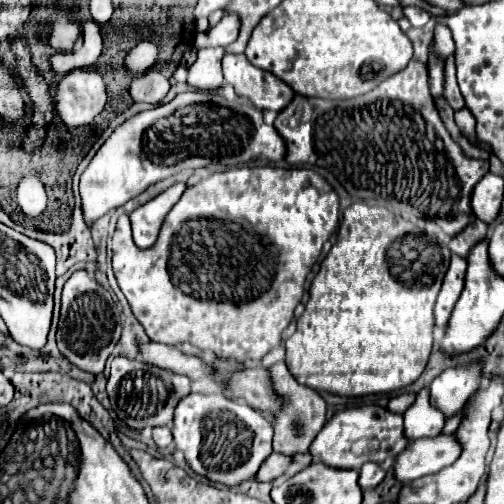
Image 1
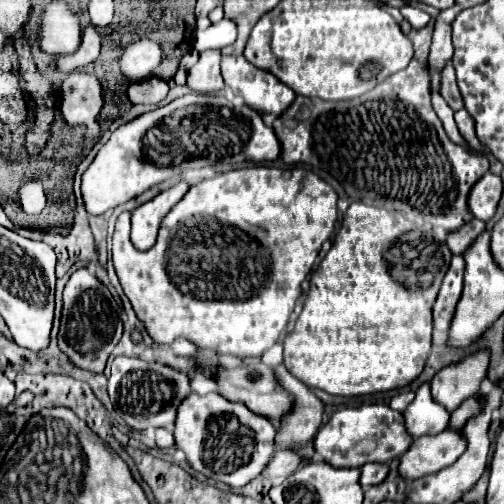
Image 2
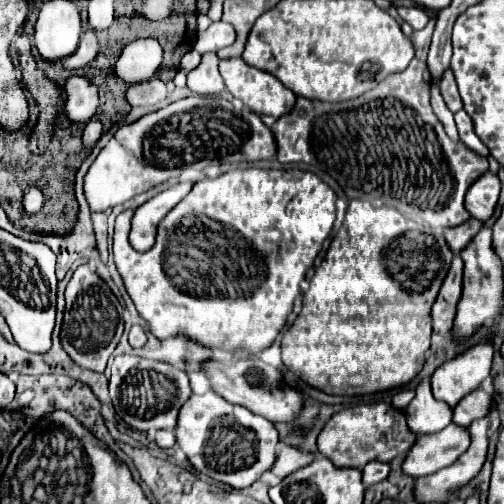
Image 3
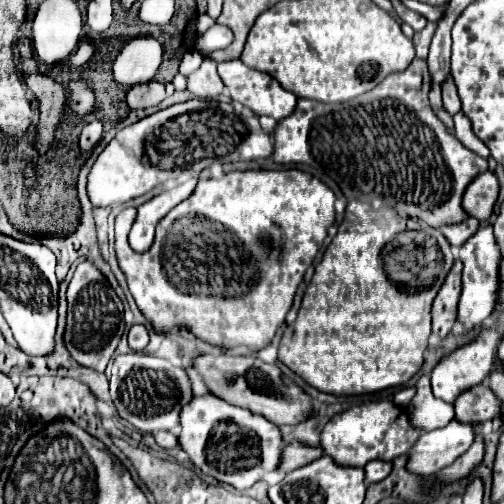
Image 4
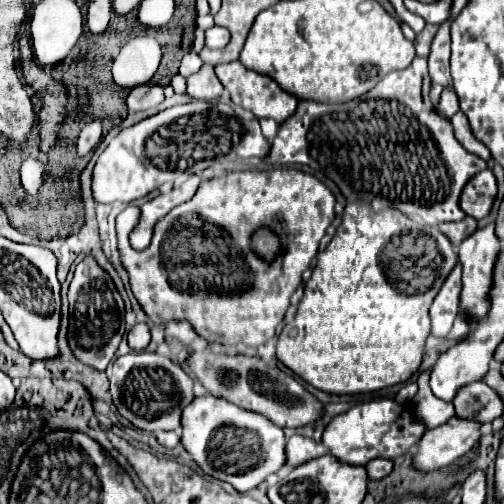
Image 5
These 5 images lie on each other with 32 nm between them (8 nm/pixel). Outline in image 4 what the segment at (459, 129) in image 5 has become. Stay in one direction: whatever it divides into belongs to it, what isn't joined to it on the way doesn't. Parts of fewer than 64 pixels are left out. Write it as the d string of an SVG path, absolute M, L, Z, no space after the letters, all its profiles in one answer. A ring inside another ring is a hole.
M458 112L458 114L454 116L454 126L456 126L456 138L458 138L468 150L480 154L482 158L488 158L488 156L490 156L486 144L474 136L472 124L470 124L470 120L468 120L468 116L466 116L464 112Z

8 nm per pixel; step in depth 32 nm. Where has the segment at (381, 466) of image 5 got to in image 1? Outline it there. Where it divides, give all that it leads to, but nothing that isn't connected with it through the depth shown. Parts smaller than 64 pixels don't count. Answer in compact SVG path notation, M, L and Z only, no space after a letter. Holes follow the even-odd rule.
M368 462L368 464L364 464L360 468L360 480L358 480L358 484L360 484L362 490L374 488L374 486L378 486L384 480L384 476L386 476L386 472L380 468L380 464Z

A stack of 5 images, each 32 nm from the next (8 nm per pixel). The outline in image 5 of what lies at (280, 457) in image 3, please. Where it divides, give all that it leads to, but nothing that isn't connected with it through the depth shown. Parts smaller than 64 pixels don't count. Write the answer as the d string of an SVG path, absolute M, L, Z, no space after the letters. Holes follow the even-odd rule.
M292 436L286 442L286 466L294 468L296 464L308 462L312 458L320 458L326 454L326 446L322 442L314 442L302 436Z

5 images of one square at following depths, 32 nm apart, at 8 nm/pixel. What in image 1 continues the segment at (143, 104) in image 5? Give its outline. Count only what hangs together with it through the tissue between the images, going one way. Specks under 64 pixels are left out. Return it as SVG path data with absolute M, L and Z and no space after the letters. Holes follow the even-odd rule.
M150 70L134 78L130 86L134 102L148 102L148 104L160 104L160 100L168 94L168 90L170 90L168 78L164 78L158 70Z

